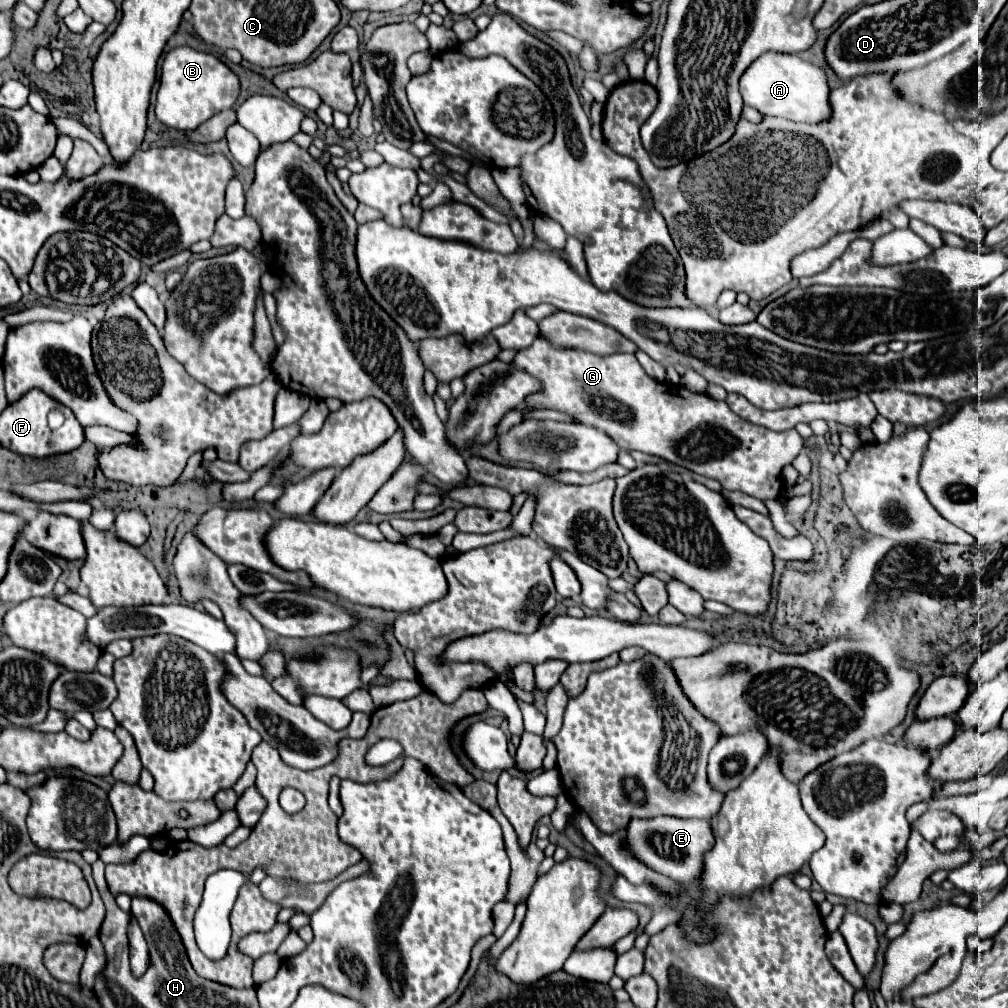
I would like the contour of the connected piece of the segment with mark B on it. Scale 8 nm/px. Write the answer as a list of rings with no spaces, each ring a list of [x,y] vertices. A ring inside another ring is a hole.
[[[190,46],[172,48],[162,64],[156,118],[176,130],[194,130],[222,110],[230,110],[240,94],[240,80],[236,72],[210,52],[194,50]]]

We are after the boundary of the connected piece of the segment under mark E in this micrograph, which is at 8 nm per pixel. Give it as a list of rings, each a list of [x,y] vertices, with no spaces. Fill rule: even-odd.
[[[656,816],[648,820],[634,818],[626,826],[624,848],[650,870],[660,872],[678,882],[692,882],[700,874],[702,854],[712,848],[712,832],[708,820],[674,816]]]

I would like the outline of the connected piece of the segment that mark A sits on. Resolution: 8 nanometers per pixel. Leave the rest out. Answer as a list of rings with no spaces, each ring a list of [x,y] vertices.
[[[764,52],[740,78],[740,94],[744,104],[756,108],[766,116],[780,116],[792,122],[820,122],[830,116],[828,108],[828,84],[824,70],[804,62],[798,54]]]

